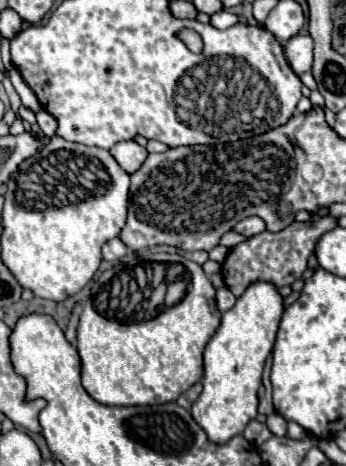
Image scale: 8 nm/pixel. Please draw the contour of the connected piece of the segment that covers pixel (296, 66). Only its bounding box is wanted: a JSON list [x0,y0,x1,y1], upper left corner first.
[284,35,314,73]

